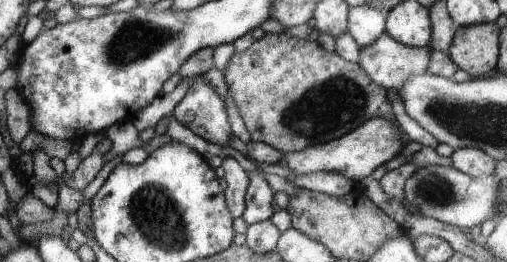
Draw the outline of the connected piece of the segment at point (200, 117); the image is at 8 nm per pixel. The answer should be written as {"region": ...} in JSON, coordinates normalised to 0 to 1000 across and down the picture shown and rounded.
{"region":[[[385,290],[367,366],[339,420],[343,454],[373,489],[387,519],[410,542],[454,565],[462,504],[446,435],[446,401],[430,351],[402,305]]]}

